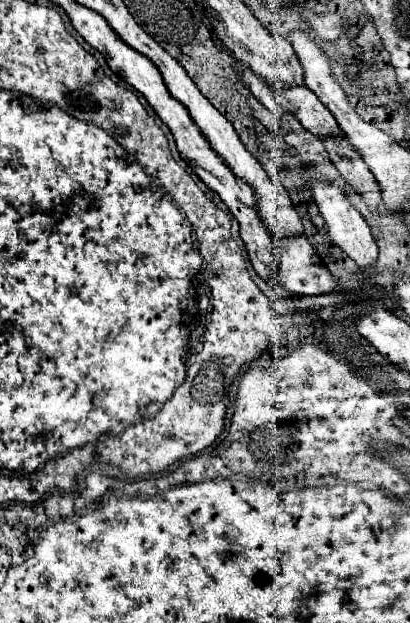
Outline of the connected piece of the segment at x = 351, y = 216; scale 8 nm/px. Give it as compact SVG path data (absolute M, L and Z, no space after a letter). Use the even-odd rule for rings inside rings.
M313 180L309 182L311 186L311 194L313 194L313 200L321 212L321 216L325 218L327 222L327 228L329 228L329 236L333 240L333 244L337 244L349 258L353 258L361 270L369 270L377 264L377 244L371 236L371 230L367 226L367 222L363 220L363 216L347 202L347 196L345 192L339 188L339 186L333 186L329 182L321 182L321 180Z

